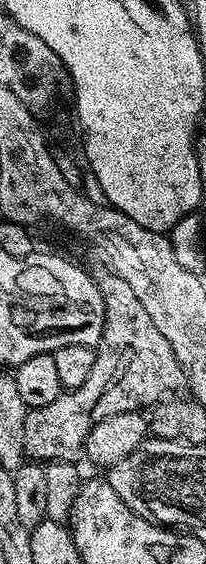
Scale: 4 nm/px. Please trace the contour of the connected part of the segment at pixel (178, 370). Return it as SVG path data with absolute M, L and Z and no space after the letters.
M105 273L105 276L97 279L97 288L103 297L105 320L103 337L95 349L95 365L91 365L91 373L87 373L87 381L83 381L83 385L66 390L59 397L55 397L51 405L34 407L26 414L23 445L24 454L30 460L40 461L42 464L59 461L77 463L84 456L87 433L91 433L91 429L95 429L99 421L107 421L107 417L115 417L128 411L152 408L166 397L180 392L177 391L180 387L186 386L185 370L181 368L175 357L175 349L171 349L167 337L159 333L155 321L151 321L151 316L147 314L147 309L143 309L139 297L135 297L131 285L127 285L127 281L123 281L117 275Z

